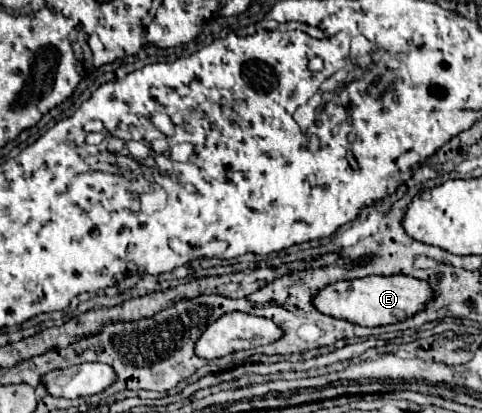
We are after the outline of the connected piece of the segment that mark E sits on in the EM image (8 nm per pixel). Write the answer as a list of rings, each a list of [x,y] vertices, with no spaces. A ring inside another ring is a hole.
[[[374,275],[374,277],[330,283],[314,295],[312,303],[320,313],[358,323],[362,327],[376,327],[412,317],[414,313],[424,309],[424,305],[432,299],[432,295],[434,291],[430,291],[430,285],[422,283],[420,279],[408,275],[390,275],[390,277]]]

